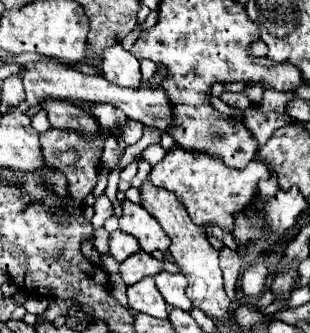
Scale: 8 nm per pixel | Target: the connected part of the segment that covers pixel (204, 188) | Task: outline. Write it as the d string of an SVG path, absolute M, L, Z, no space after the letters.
M174 148L174 150L166 152L166 158L160 164L156 164L152 168L152 172L148 174L148 178L154 186L166 188L176 194L176 198L184 204L192 222L196 222L196 226L204 228L206 234L214 226L232 234L234 216L244 212L246 206L252 204L258 182L268 176L270 176L268 168L258 160L252 160L244 170L234 170L234 168L228 168L218 158L212 158L208 154L192 154L182 148Z

